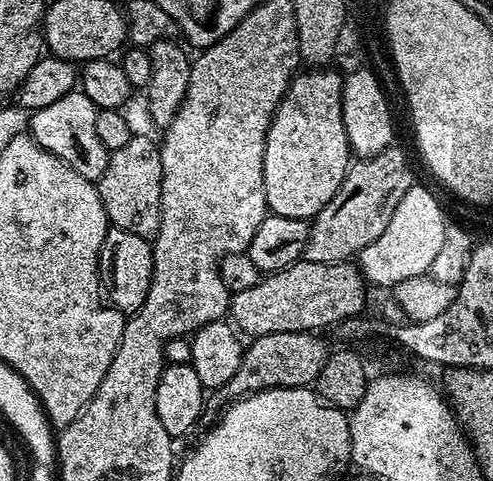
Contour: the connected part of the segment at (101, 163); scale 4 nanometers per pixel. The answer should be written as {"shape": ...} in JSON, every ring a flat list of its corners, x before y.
{"shape":[[75,89,60,97,60,101,52,101,52,105,44,105,44,109,33,112,28,134,45,151,60,157,60,161,76,169,80,177,96,181,104,173,110,160,110,152,104,149,104,145,100,145,100,136,96,134,98,111,98,106,81,89]]}

